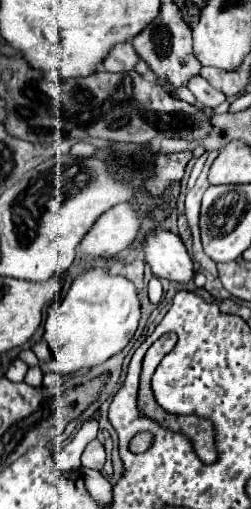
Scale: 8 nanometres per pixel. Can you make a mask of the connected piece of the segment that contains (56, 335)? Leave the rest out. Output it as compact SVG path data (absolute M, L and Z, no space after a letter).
M91 266L73 278L59 312L45 326L45 340L51 348L53 370L73 374L81 368L103 364L121 352L133 338L141 318L141 302L135 284L125 276L113 276L105 268Z

